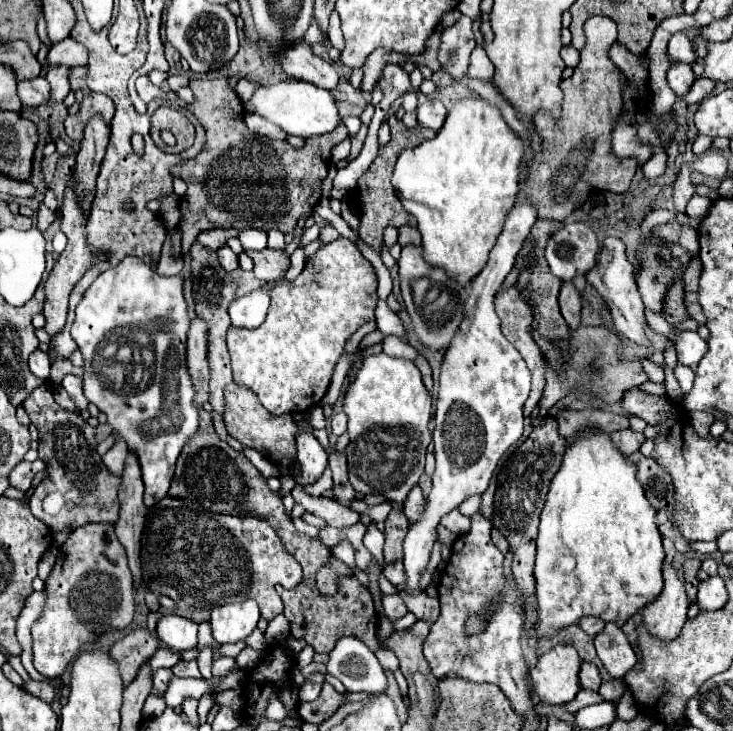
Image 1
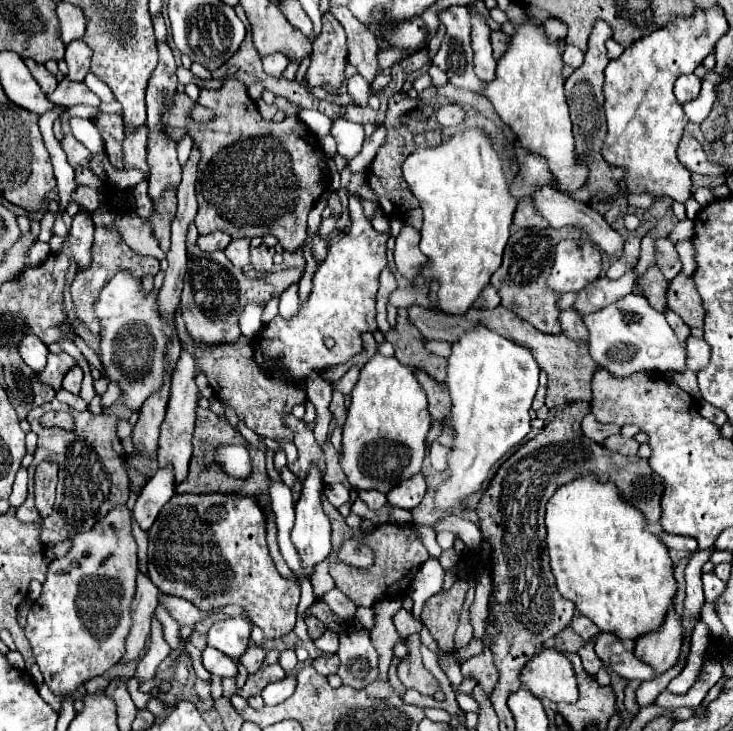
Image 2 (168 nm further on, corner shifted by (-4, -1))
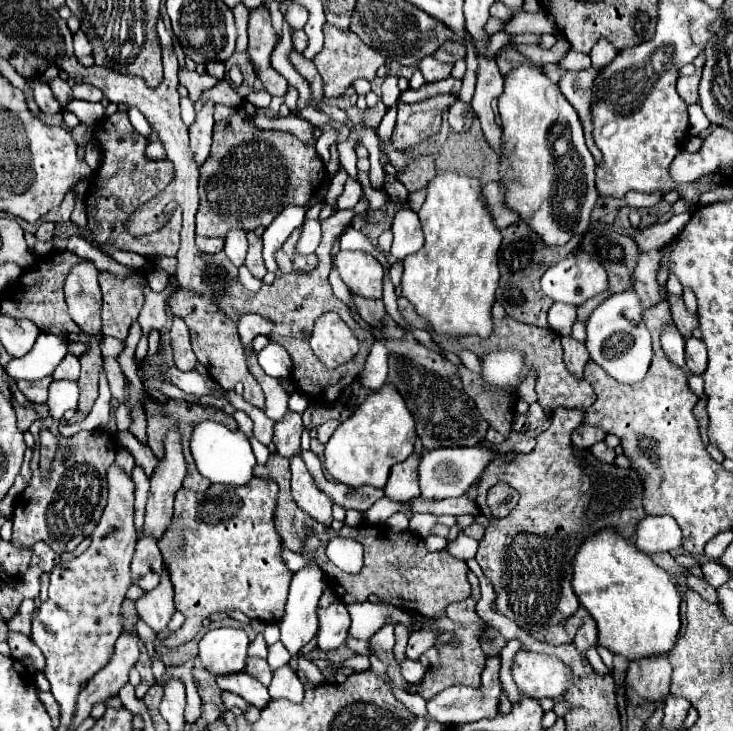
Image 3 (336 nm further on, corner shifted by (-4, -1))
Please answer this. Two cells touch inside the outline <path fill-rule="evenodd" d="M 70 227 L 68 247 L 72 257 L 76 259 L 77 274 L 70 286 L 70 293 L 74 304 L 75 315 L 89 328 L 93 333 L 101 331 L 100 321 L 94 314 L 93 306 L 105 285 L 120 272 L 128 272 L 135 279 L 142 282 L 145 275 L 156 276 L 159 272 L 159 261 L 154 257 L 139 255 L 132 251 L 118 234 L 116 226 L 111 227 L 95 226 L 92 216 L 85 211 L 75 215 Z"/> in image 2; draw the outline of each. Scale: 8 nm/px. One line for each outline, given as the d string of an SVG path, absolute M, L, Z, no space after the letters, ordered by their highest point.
M81 211L75 215L71 225L68 234L70 238L68 239L68 247L72 257L76 259L77 272L83 272L93 264L91 247L95 223L90 214Z
M114 224L111 227L95 226L91 255L93 264L83 272L77 272L70 286L70 293L72 295L75 315L84 322L87 328L89 328L89 331L99 333L101 331L101 324L96 318L96 314L94 314L93 306L100 292L104 290L105 285L120 272L128 272L141 282L145 275L156 276L159 272L159 261L158 259L154 259L154 257L139 255L132 251L120 239Z

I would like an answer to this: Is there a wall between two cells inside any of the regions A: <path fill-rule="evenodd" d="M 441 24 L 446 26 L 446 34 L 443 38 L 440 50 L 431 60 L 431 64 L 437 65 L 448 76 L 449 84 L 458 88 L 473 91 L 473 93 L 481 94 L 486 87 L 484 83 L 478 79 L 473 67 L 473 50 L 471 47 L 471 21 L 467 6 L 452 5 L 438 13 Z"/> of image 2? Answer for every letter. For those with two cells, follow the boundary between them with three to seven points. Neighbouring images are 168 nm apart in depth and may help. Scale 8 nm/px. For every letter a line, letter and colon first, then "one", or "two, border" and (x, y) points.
A: one

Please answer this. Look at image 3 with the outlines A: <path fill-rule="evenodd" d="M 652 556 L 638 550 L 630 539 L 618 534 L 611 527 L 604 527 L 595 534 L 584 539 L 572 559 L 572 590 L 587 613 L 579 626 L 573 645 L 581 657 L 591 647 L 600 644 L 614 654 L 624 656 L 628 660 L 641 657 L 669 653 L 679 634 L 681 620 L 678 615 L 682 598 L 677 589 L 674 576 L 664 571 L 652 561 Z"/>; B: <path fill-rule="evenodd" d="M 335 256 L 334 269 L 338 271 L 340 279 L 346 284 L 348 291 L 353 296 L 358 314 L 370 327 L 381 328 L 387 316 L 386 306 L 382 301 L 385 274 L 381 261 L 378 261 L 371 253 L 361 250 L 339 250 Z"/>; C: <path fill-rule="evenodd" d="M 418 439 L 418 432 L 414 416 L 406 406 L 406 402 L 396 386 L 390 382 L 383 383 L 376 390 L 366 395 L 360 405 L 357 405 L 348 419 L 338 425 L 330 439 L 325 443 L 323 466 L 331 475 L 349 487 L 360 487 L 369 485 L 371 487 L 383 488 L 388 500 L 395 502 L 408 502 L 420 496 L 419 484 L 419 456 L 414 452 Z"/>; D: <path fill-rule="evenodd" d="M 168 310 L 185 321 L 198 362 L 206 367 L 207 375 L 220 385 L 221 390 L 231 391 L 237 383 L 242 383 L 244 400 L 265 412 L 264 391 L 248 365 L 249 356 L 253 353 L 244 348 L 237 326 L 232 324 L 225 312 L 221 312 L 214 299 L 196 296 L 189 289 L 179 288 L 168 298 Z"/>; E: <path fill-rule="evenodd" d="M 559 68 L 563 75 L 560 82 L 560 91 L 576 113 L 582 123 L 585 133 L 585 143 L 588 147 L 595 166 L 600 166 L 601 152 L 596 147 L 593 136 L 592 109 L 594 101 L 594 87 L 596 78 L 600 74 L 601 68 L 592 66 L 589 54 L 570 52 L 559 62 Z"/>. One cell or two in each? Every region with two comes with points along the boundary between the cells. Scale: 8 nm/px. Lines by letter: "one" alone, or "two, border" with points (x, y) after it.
A: two, border (588, 616), (596, 625), (597, 643)
B: two, border (353, 296), (356, 295), (368, 299), (379, 298), (381, 300)
C: two, border (413, 452), (390, 469), (383, 488)
D: one
E: two, border (591, 66), (580, 70), (568, 70), (563, 73)

